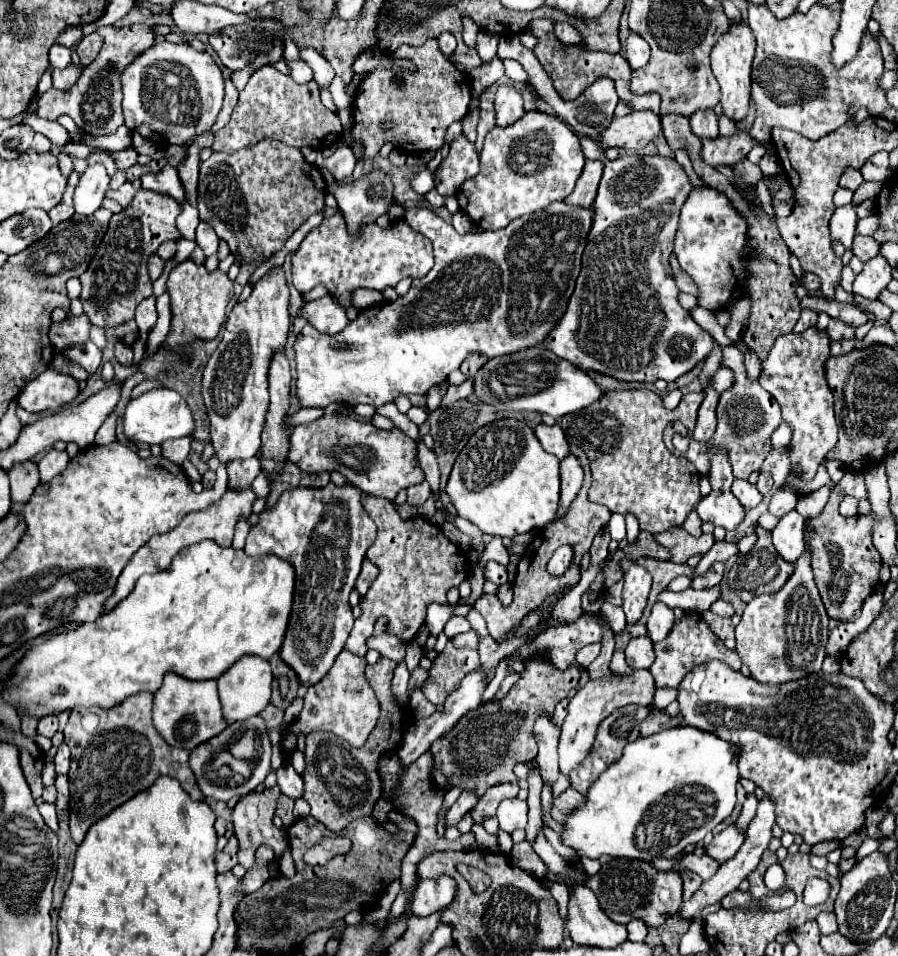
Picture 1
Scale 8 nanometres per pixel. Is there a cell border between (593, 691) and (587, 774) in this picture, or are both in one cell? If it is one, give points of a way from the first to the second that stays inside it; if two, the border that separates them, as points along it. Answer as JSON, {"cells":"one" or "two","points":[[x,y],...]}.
{"cells":"two","points":[[569,777],[571,777],[571,773],[582,767],[583,763],[591,757],[600,724],[614,710],[630,704],[649,706]]}

